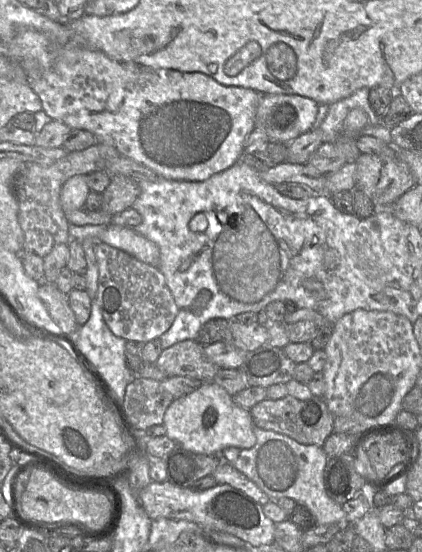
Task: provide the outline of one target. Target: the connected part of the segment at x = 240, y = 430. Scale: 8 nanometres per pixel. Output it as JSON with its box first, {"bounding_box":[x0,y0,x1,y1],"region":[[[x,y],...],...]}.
{"bounding_box":[163,381,256,455],"region":[[[203,381],[203,384],[193,392],[174,400],[165,412],[163,425],[166,428],[165,435],[177,442],[179,448],[195,454],[220,455],[227,447],[249,449],[256,444],[250,410],[236,405],[232,396],[213,381]]]}

